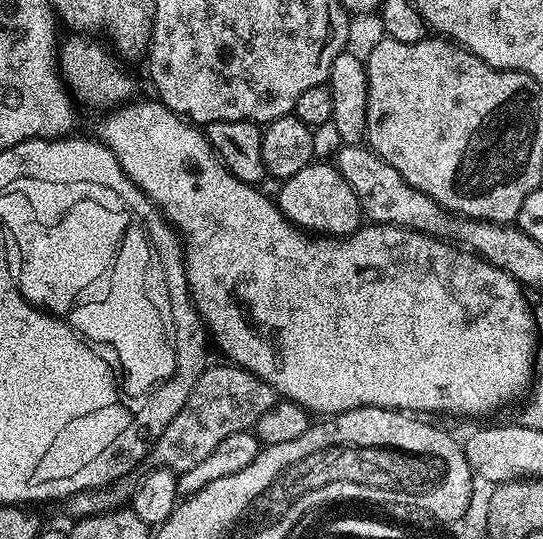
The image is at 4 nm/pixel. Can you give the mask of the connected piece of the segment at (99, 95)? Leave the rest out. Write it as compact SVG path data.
M73 32L69 36L59 46L59 69L65 81L65 89L69 91L74 103L82 107L90 106L100 112L109 112L126 105L134 97L133 78L121 67L122 59L104 41L96 42L93 39L96 37L81 32Z

